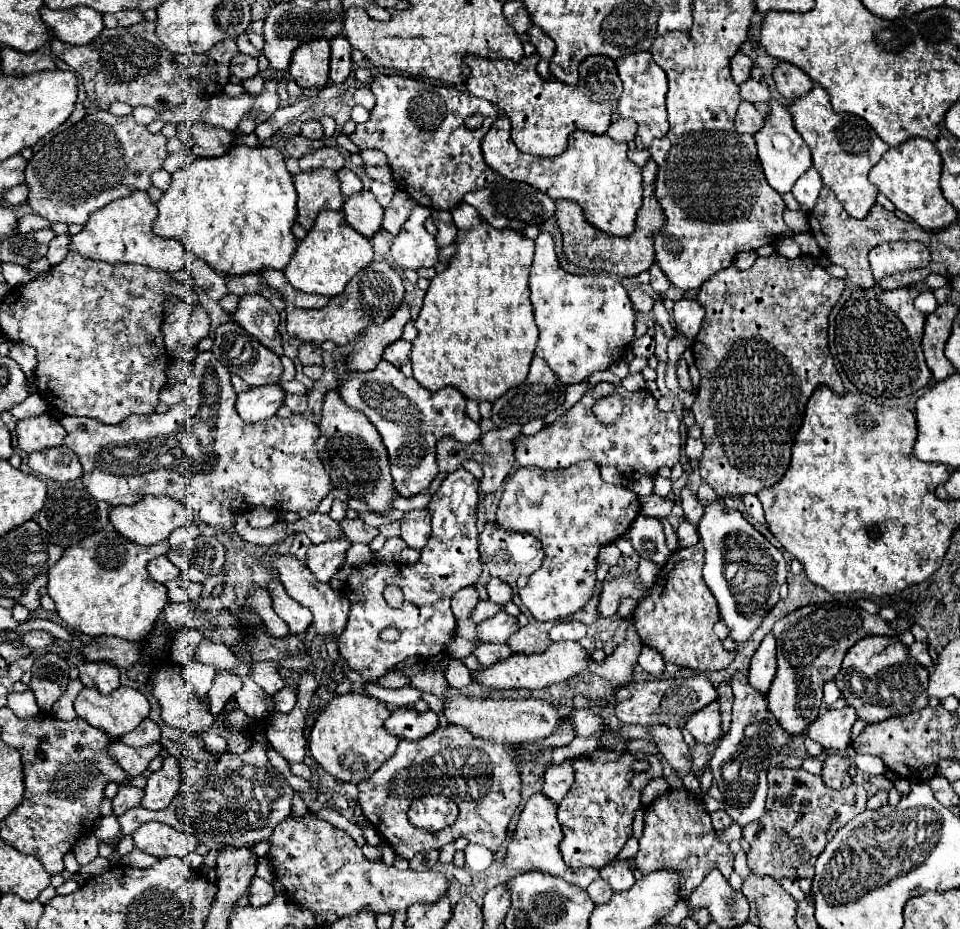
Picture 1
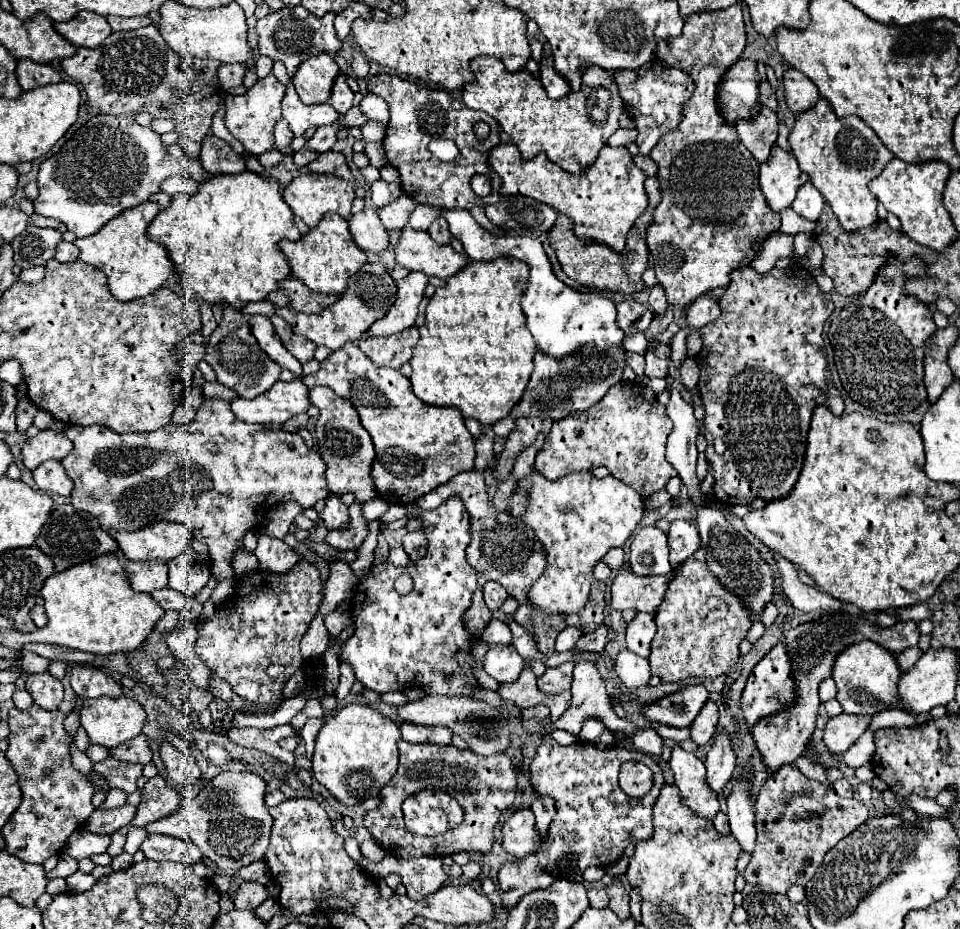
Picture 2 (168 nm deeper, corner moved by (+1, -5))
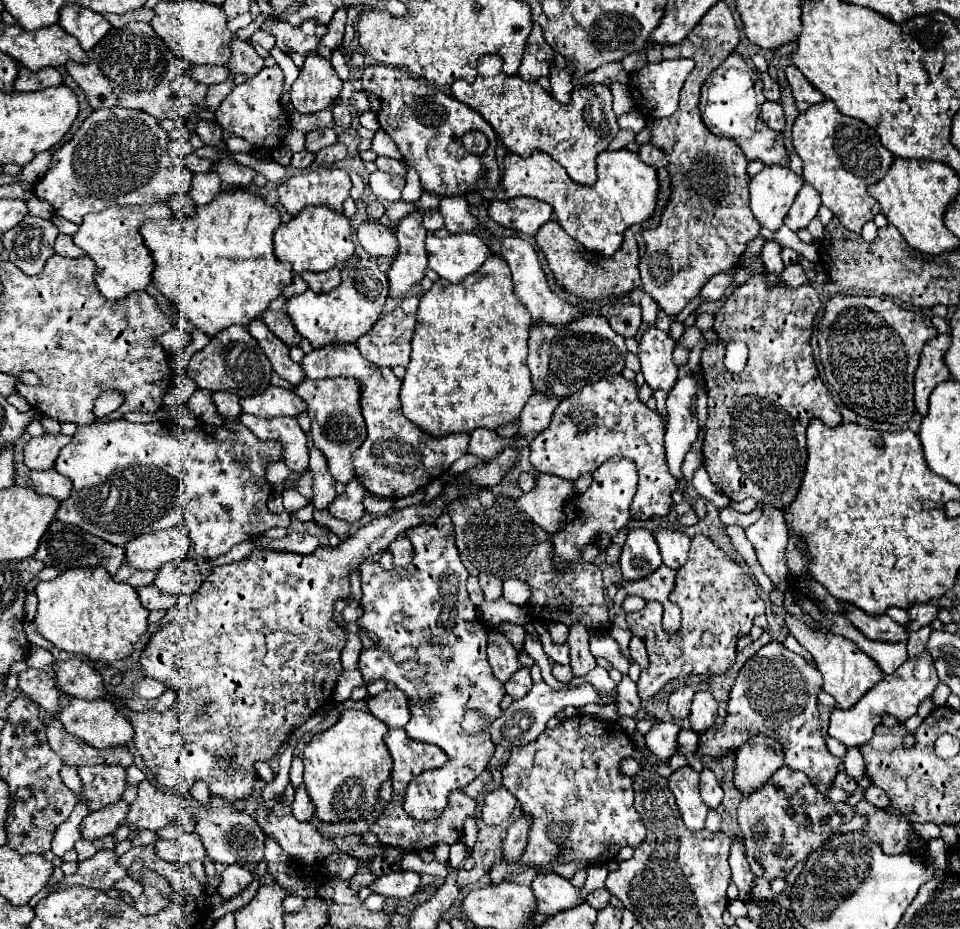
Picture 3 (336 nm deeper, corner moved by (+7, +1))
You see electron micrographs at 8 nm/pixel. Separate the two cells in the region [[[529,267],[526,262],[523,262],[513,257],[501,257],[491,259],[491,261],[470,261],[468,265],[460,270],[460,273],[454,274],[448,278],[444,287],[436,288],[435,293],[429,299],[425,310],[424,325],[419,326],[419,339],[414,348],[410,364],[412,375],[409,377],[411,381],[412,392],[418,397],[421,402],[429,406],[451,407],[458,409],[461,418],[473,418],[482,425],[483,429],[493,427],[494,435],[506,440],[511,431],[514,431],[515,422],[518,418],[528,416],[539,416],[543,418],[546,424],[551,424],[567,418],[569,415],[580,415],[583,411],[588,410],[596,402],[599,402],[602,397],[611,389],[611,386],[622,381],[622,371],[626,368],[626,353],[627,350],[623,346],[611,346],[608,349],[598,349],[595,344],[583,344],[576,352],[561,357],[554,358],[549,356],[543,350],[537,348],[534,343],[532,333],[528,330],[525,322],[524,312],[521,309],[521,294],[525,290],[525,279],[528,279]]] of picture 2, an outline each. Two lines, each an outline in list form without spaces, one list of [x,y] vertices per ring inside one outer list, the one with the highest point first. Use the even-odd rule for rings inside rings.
[[[513,257],[491,261],[470,261],[468,265],[448,278],[444,287],[436,288],[425,310],[424,325],[419,326],[419,339],[410,364],[412,392],[429,406],[458,409],[461,418],[473,418],[483,429],[507,418],[521,401],[534,370],[533,358],[539,350],[528,330],[521,309],[521,294],[525,290],[529,267]]]
[[[583,344],[576,352],[561,358],[554,358],[538,350],[533,358],[534,370],[523,398],[507,418],[494,424],[494,435],[506,440],[514,431],[518,418],[539,416],[549,425],[569,415],[580,415],[599,402],[611,386],[622,381],[622,371],[627,365],[626,353],[627,350],[621,345],[604,350],[598,349],[595,344]]]

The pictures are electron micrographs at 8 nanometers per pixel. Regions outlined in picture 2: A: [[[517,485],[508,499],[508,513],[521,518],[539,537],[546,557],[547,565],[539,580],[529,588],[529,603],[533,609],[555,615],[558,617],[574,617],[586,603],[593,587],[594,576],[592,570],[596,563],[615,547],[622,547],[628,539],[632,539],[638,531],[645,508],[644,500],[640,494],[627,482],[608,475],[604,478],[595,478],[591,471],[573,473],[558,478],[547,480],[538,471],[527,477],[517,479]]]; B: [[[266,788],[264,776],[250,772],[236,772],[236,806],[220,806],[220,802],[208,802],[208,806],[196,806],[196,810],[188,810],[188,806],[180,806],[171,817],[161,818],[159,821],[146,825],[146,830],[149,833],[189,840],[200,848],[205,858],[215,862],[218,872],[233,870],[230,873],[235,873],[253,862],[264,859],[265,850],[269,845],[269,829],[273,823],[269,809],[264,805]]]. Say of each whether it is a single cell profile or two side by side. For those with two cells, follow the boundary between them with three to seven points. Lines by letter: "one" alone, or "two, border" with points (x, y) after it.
A: one
B: one

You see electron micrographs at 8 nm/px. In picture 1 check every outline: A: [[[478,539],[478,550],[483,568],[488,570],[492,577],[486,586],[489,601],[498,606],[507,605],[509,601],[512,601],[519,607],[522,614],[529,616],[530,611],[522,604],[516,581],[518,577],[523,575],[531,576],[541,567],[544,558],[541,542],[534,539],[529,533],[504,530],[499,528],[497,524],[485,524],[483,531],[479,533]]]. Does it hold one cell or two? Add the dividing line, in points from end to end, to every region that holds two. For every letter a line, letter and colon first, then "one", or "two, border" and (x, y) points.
A: two, border (492, 578), (495, 577), (502, 580), (511, 587), (512, 600)

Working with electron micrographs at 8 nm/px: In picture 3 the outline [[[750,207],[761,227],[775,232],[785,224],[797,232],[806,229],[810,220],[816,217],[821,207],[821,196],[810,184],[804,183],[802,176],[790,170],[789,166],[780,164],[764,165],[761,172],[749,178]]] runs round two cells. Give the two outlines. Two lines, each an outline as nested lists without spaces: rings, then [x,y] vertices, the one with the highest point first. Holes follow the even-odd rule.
[[[780,164],[764,165],[761,172],[749,178],[750,207],[761,227],[775,232],[783,226],[803,184],[802,176]]]
[[[804,183],[785,217],[784,224],[793,232],[806,229],[810,220],[817,216],[820,207],[821,196],[818,190],[815,190],[810,184]]]

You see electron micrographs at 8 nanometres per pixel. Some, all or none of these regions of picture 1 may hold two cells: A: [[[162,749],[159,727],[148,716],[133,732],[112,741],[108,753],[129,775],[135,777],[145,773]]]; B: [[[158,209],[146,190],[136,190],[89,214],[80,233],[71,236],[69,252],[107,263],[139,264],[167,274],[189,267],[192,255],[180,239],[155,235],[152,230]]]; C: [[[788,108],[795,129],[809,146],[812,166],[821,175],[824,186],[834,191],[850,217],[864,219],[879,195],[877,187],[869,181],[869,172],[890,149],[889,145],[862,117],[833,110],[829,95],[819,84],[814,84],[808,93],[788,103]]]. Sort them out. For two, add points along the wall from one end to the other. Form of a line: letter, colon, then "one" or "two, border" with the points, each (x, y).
A: two, border (120, 740), (133, 746), (143, 746), (156, 740), (159, 741)
B: one
C: one

